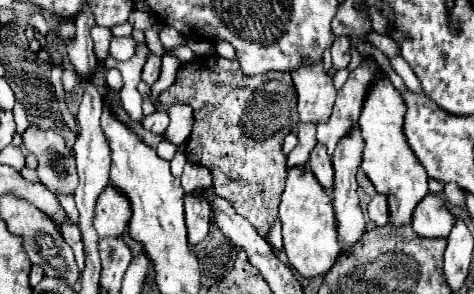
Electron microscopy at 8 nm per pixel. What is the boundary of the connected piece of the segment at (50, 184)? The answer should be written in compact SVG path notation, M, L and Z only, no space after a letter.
M28 126L22 138L22 148L38 158L36 174L40 182L52 192L74 194L78 186L76 158L64 136L52 128L42 130L38 126Z

